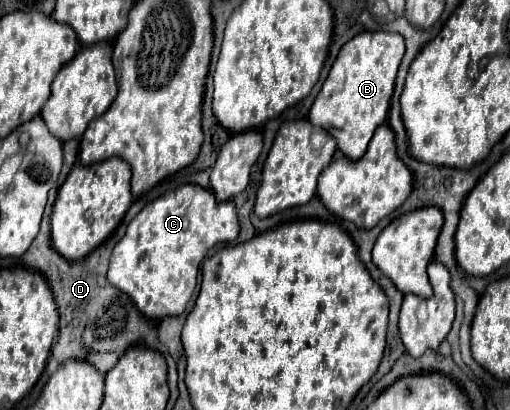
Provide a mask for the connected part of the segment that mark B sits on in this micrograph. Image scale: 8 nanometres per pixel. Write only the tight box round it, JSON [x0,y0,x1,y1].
[309,31,405,161]

